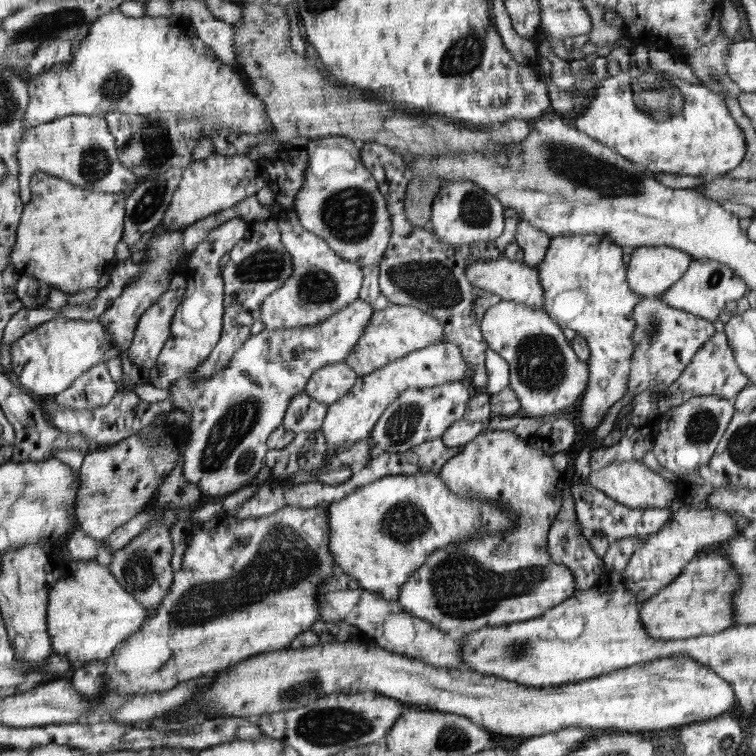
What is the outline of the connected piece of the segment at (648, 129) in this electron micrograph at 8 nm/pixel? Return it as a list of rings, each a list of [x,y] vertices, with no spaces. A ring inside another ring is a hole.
[[[635,43],[633,66],[598,82],[592,97],[576,116],[577,129],[632,163],[648,168],[646,171],[652,174],[672,172],[680,176],[713,177],[734,170],[745,158],[747,145],[745,135],[728,111],[724,98],[704,85],[691,84],[653,70],[648,60],[650,48],[650,44]]]

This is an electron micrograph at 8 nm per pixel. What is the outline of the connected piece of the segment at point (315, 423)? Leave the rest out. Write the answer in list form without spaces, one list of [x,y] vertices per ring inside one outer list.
[[[305,390],[289,402],[282,425],[286,430],[298,433],[320,430],[327,414],[328,405],[312,400]]]

